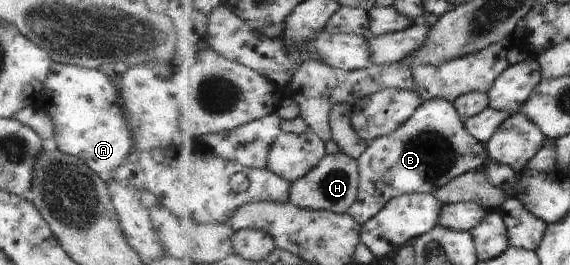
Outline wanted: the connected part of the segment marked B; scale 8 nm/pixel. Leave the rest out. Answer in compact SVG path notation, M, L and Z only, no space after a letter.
M435 98L426 101L396 132L377 138L359 158L359 199L349 212L361 225L378 216L392 199L414 193L433 193L463 174L486 169L491 181L513 196L516 171L491 160L487 145L469 130L455 103Z

